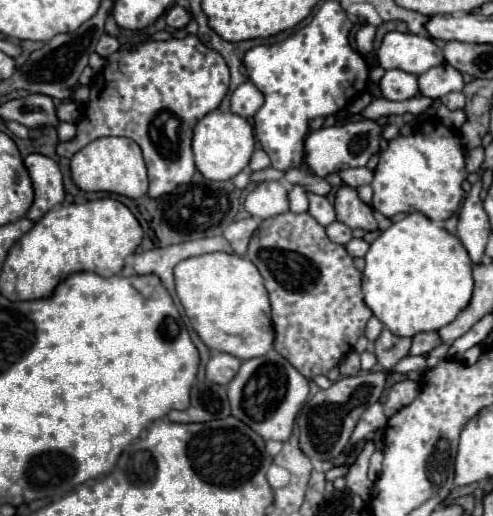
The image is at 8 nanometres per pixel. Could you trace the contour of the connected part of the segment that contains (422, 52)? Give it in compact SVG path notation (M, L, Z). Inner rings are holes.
M400 31L384 35L378 49L378 61L384 69L402 69L414 75L422 75L444 63L442 49L430 37Z

